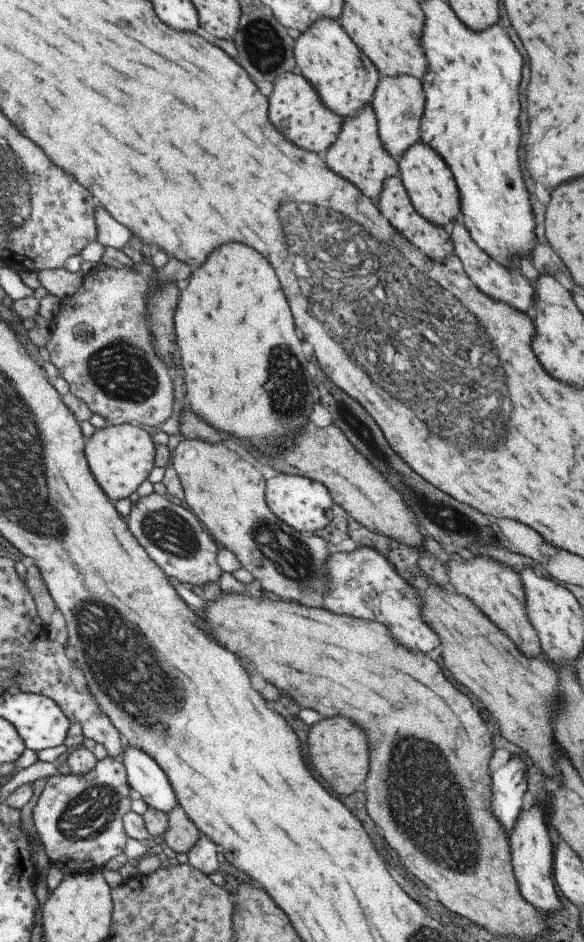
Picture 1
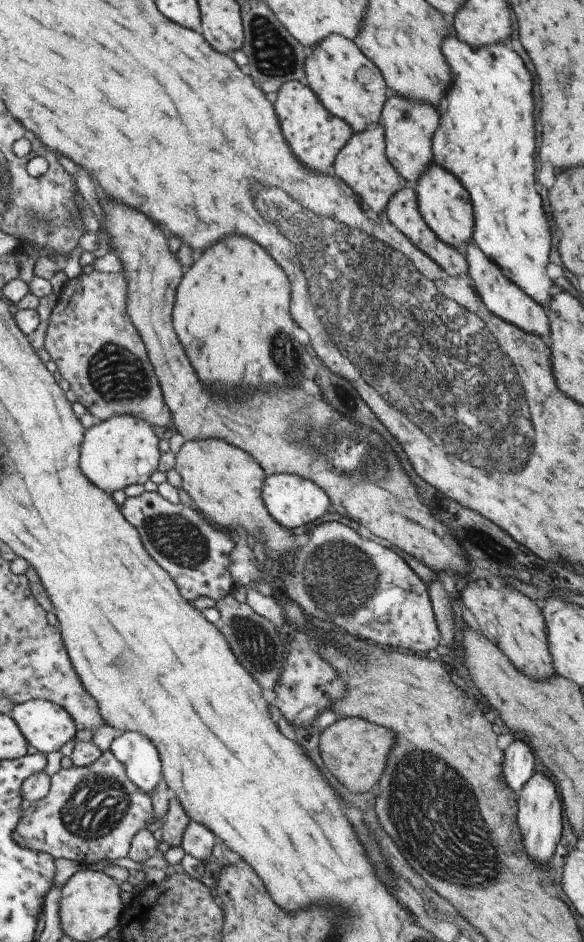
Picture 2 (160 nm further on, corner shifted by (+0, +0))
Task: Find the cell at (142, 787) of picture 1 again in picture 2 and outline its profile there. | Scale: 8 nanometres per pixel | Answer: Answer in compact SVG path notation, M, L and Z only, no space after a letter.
M120 732L112 742L111 751L124 765L131 780L150 796L152 788L162 779L156 748L142 732Z

